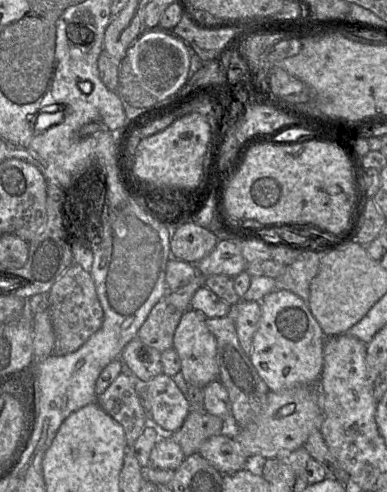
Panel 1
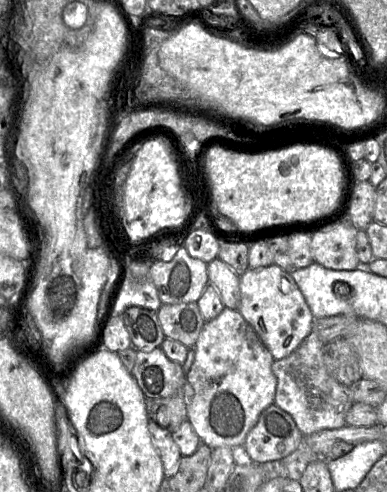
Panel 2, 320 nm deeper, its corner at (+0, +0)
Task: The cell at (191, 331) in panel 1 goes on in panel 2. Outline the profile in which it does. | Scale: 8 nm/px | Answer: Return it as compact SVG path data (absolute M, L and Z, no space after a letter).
M224 307L213 320L205 322L193 347L194 362L185 375L183 386L187 421L190 422L200 441L211 449L218 447L243 448L249 431L256 425L260 414L274 404L277 379L271 366L271 353L238 310Z

